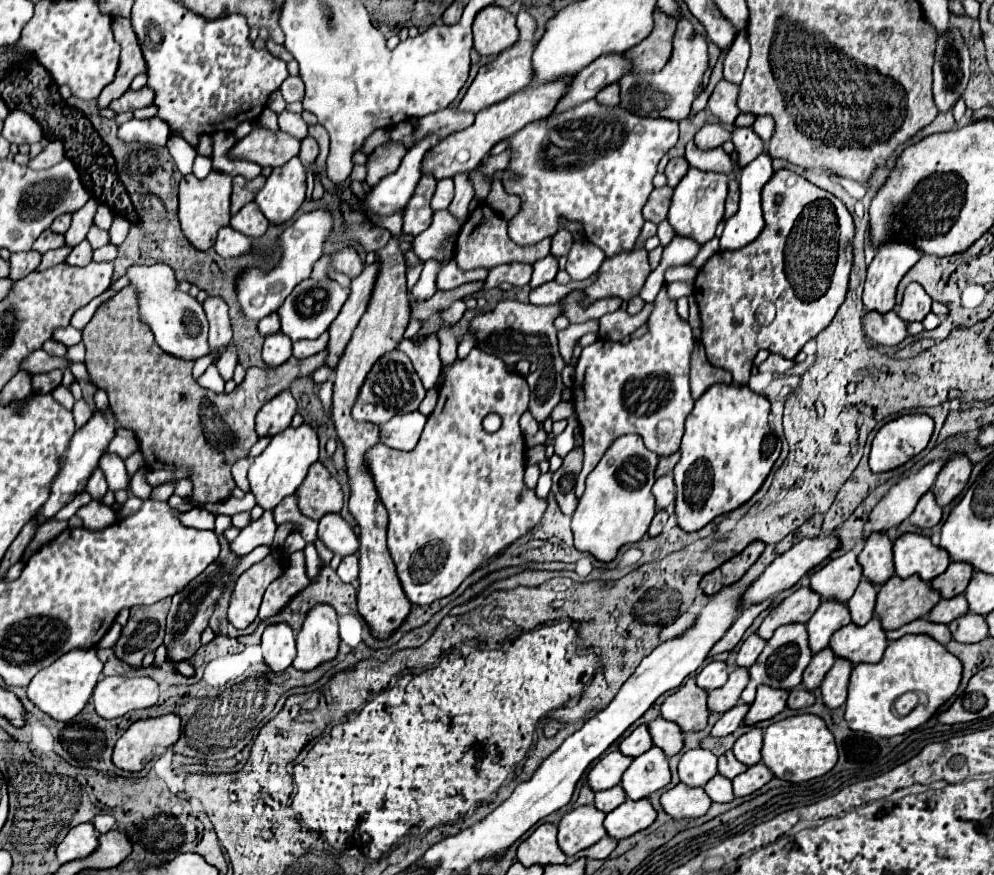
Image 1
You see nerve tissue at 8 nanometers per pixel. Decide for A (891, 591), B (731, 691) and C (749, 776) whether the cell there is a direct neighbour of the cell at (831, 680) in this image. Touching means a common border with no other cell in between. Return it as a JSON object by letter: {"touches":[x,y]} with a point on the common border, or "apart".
{"A":"apart","B":"apart","C":"apart"}

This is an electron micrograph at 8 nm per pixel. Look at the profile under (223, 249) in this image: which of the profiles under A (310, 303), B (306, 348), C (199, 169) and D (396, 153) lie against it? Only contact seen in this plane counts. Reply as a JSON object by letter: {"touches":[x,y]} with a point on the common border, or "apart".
{"A":"apart","B":"apart","C":"apart","D":"apart"}

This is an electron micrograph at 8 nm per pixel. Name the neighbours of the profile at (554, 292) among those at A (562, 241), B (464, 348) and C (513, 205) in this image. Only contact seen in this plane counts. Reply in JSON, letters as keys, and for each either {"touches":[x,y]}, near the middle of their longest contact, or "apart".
{"A":"apart","B":"apart","C":"apart"}

